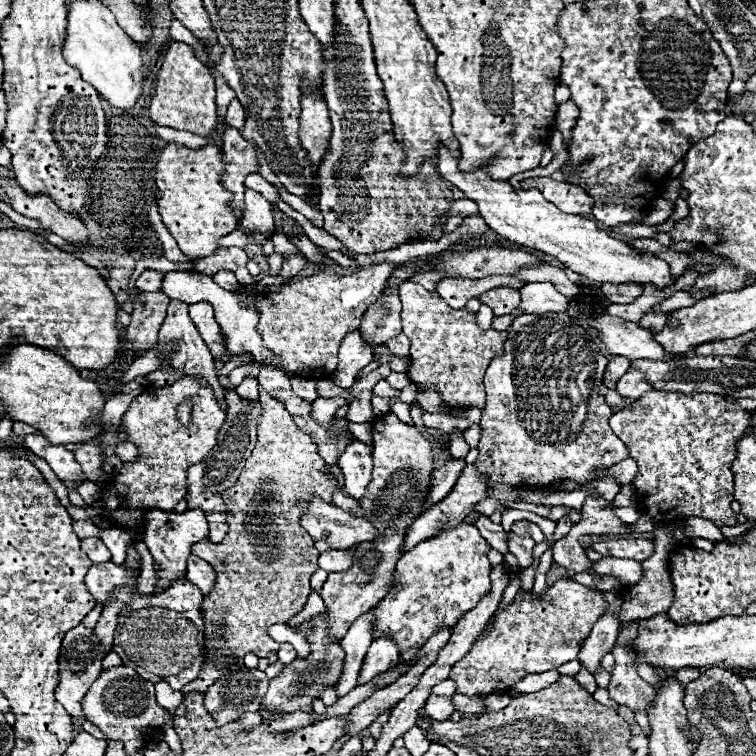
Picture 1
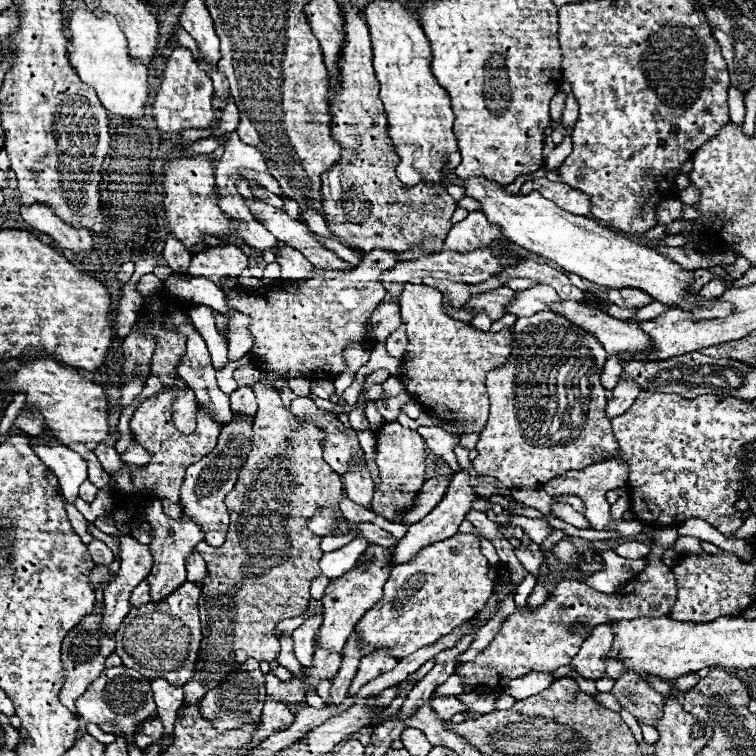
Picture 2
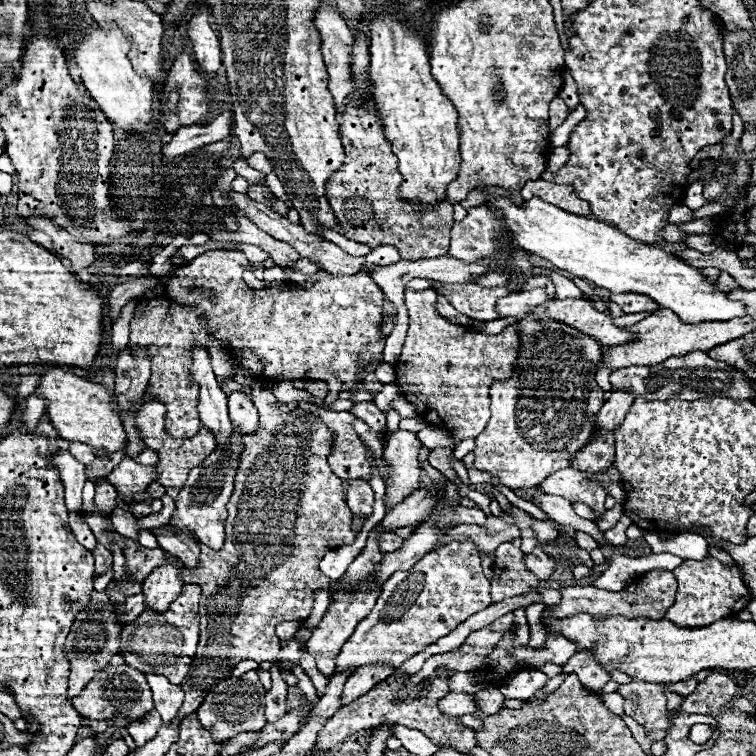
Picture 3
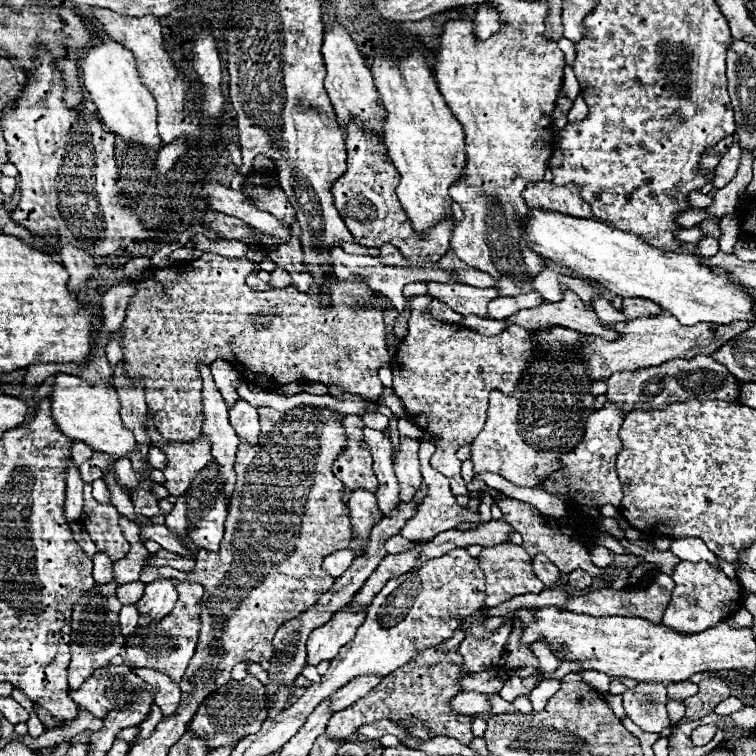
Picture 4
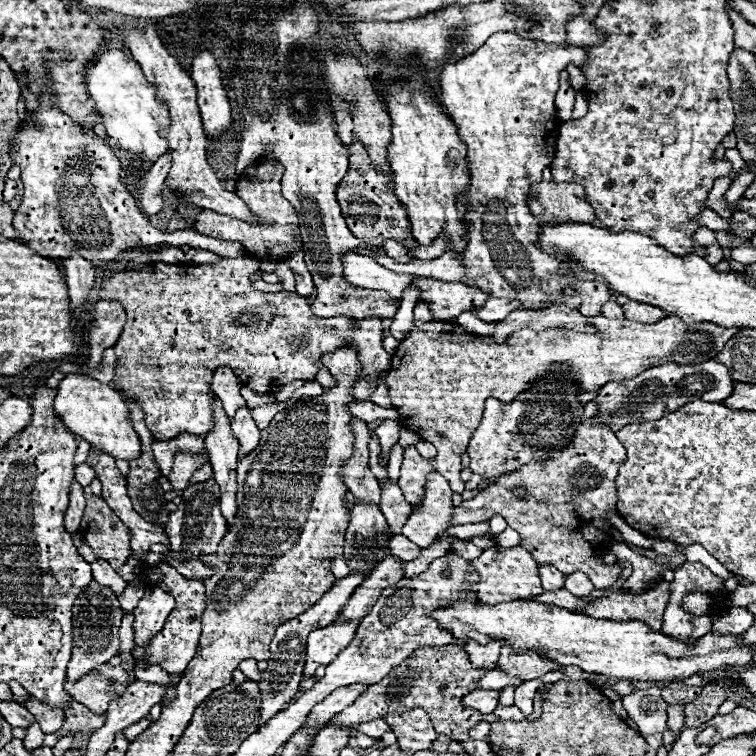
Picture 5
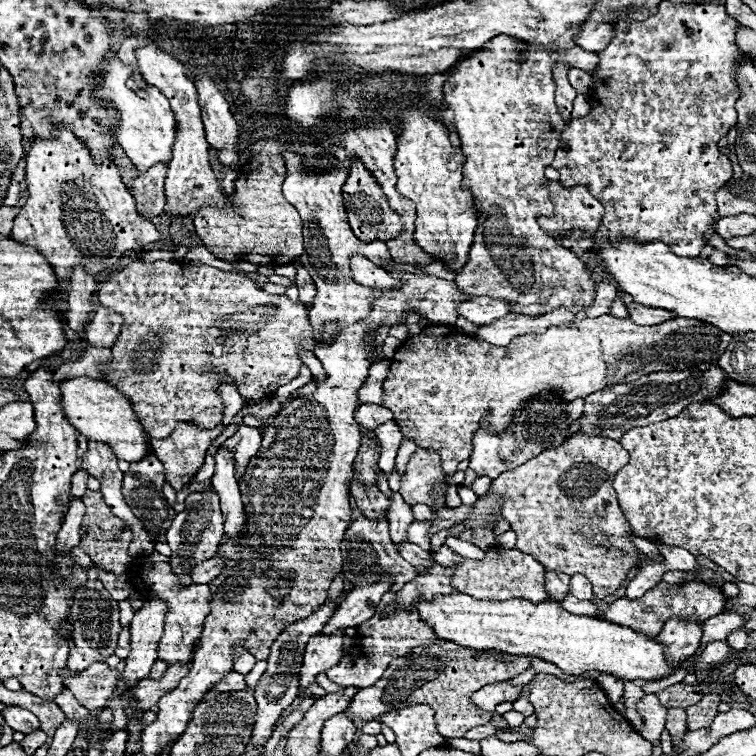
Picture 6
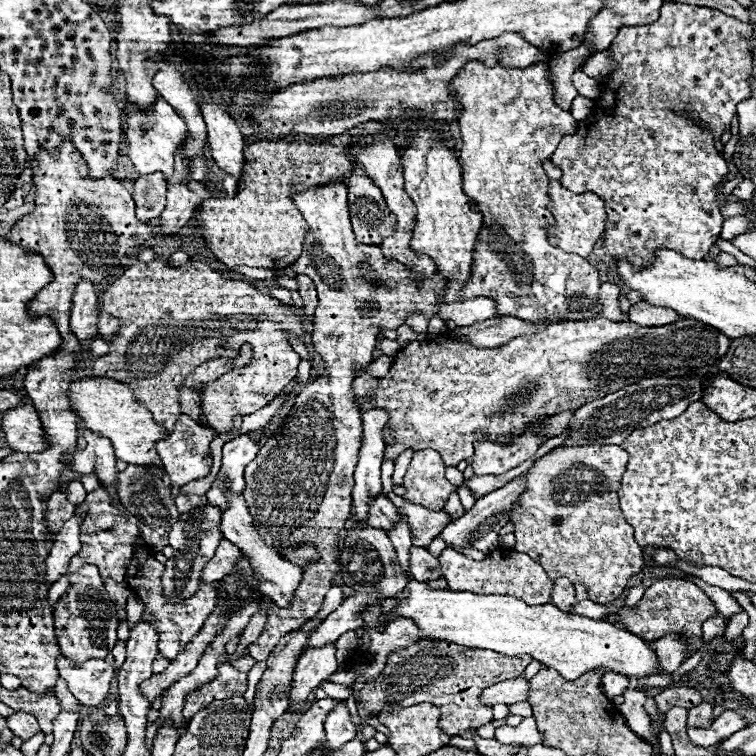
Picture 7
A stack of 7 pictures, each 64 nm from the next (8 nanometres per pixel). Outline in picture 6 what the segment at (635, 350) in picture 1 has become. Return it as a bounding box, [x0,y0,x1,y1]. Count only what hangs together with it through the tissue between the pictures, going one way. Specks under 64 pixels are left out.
[474,308,576,346]

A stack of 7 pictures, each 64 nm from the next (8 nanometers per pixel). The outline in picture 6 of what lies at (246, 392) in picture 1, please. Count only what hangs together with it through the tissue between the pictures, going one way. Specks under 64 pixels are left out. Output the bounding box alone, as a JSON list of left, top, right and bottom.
[226,422,262,478]

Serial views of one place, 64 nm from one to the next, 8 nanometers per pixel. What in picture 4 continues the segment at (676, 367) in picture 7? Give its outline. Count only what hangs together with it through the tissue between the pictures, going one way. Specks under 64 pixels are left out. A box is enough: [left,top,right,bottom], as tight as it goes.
[390,294,752,500]

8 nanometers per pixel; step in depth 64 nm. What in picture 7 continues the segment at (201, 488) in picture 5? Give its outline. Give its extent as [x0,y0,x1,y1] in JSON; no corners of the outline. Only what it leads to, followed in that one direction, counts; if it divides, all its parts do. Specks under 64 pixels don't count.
[162,506,222,598]

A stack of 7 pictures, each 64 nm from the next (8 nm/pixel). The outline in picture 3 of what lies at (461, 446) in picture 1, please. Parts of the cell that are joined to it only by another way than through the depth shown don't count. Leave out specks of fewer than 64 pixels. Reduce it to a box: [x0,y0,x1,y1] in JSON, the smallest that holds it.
[468,468,501,486]

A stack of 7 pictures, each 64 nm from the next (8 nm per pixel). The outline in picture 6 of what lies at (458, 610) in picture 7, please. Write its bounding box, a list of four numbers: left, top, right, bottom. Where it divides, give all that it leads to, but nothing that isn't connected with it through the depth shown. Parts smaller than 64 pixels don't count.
[416,592,732,680]

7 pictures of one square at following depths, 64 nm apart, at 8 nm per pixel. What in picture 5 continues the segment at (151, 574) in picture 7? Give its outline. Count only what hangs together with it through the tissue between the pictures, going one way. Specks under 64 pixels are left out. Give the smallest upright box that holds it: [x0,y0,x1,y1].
[144,564,206,674]

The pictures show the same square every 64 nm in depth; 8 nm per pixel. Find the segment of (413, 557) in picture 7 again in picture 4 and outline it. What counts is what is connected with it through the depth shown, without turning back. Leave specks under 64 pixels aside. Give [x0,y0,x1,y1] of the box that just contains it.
[384,534,410,554]

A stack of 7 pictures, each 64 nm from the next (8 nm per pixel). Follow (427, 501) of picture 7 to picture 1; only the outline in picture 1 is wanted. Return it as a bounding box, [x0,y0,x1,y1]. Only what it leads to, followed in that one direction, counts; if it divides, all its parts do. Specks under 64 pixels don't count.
[322,414,434,640]

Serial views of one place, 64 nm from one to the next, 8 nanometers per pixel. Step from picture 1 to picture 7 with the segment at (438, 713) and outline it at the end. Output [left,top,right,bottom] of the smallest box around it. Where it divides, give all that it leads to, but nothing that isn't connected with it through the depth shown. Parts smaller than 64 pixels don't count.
[480,676,528,706]

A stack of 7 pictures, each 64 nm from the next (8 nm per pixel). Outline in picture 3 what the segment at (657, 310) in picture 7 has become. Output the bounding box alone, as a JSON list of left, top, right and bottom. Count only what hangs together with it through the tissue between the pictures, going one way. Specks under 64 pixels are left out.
[610,294,658,314]

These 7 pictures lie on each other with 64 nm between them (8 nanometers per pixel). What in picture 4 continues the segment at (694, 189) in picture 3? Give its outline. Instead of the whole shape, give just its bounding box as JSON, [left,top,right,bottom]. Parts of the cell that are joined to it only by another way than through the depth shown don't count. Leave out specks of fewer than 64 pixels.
[688,191,712,208]

